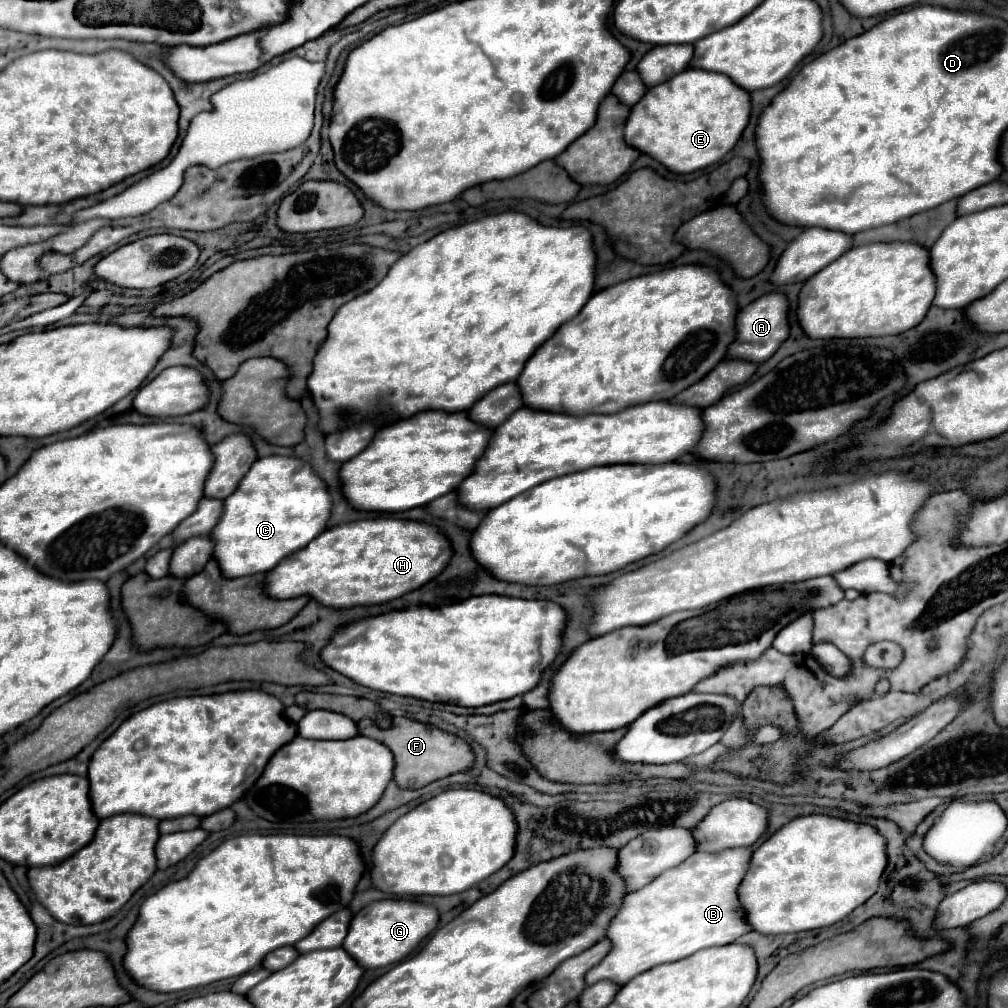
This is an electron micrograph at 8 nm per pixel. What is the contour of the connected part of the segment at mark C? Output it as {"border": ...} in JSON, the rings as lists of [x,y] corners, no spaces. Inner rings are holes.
{"border":[[[266,456],[266,458],[258,458],[250,472],[246,474],[246,478],[242,478],[242,484],[238,484],[236,492],[230,494],[226,500],[224,500],[224,514],[220,518],[220,522],[216,524],[216,528],[212,530],[212,538],[216,542],[214,546],[214,558],[218,560],[218,564],[222,564],[222,570],[226,572],[226,576],[252,576],[252,574],[260,574],[260,572],[270,572],[282,558],[290,556],[292,552],[298,552],[302,550],[310,540],[314,540],[318,534],[322,534],[326,528],[328,528],[328,520],[332,516],[332,496],[330,496],[330,490],[326,486],[326,482],[312,470],[312,466],[300,458],[292,458],[292,456]]]}

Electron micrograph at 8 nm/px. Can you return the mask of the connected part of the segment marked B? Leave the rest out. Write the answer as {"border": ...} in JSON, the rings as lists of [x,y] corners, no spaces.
{"border":[[[752,848],[696,852],[678,868],[670,868],[654,882],[630,892],[618,920],[610,924],[610,936],[606,936],[612,940],[614,952],[586,974],[585,983],[592,986],[598,980],[614,980],[626,984],[658,964],[682,960],[704,948],[732,944],[748,934],[752,928],[738,898],[738,886],[750,868],[752,854]]]}

